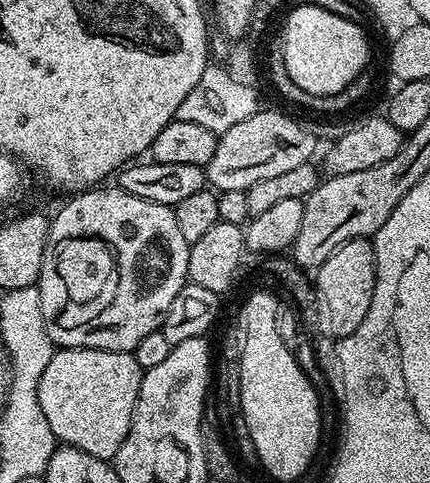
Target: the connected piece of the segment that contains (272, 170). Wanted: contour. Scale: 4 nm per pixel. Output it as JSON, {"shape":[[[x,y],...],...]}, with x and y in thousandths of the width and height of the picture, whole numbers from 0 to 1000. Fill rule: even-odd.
{"shape":[[[607,224],[579,248],[542,257],[533,273],[509,280],[495,331],[479,344],[481,385],[502,395],[556,393],[570,398],[607,373],[656,364],[698,340],[723,335],[733,319],[733,286],[686,244],[649,228]]]}

